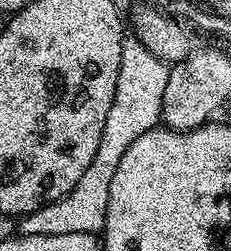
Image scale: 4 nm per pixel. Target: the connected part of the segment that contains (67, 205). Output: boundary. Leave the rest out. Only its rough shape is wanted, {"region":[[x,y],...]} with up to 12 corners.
{"region":[[135,37],[94,159],[59,201],[18,222],[26,235],[103,231],[129,145],[161,121],[169,67]]}

